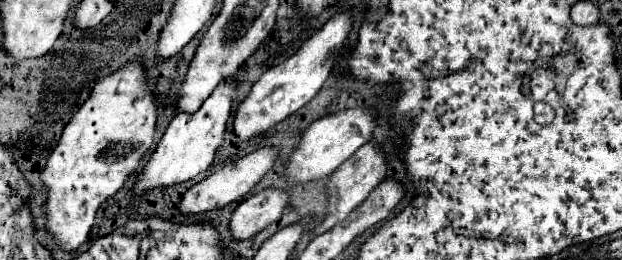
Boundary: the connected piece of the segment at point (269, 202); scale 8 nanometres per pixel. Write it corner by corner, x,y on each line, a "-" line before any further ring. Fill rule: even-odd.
270,187
244,199
230,219
230,231
234,239
248,239
278,221
284,207
290,203
288,189

